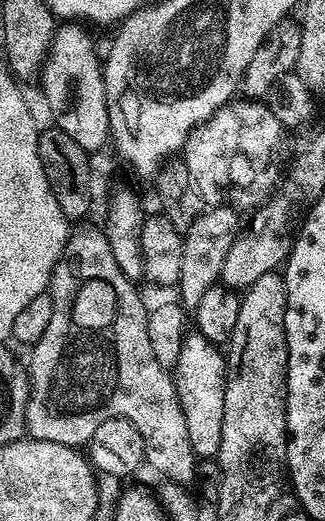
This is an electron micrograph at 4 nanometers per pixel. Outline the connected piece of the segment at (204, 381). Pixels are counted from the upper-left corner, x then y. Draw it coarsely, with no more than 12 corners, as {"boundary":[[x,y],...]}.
{"boundary":[[184,333],[173,371],[196,459],[221,448],[227,360]]}

